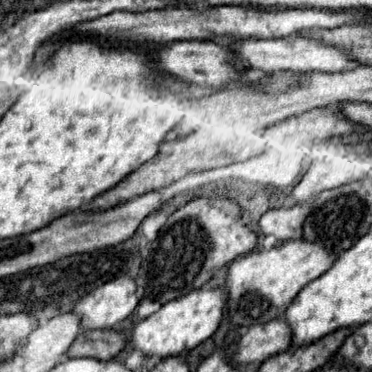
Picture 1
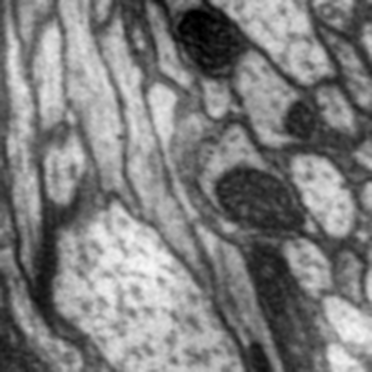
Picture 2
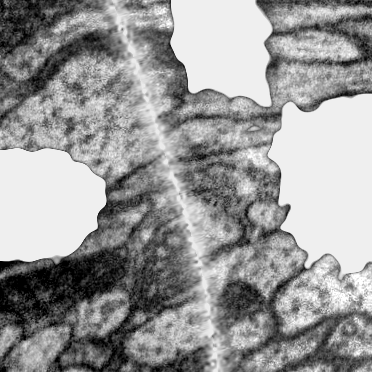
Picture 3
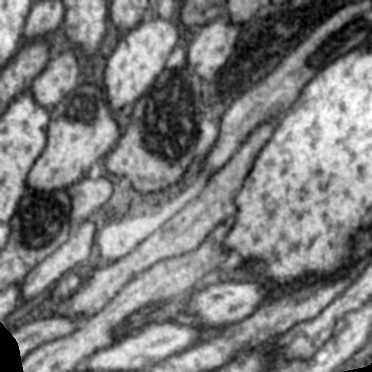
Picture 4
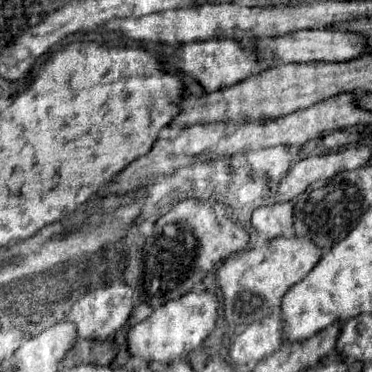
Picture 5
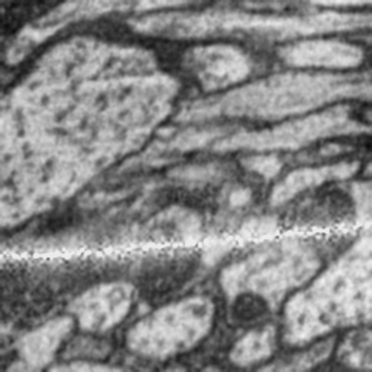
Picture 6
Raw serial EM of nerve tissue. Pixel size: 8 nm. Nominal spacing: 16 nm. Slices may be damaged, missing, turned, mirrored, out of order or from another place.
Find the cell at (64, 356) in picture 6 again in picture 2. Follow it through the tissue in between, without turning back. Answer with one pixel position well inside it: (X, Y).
(350, 268)

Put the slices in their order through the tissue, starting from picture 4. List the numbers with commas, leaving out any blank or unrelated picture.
4, 1, 2, 3, 5, 6

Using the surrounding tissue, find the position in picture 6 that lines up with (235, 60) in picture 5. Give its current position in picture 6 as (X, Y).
(234, 63)

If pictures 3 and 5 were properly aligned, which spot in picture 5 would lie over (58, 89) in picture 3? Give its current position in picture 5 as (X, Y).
(49, 88)

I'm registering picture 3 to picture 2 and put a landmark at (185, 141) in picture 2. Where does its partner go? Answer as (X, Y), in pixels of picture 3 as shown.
(228, 179)

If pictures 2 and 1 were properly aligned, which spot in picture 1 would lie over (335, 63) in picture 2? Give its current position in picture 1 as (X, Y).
(307, 345)

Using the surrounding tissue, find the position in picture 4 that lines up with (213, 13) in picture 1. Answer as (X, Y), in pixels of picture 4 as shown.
(228, 355)

